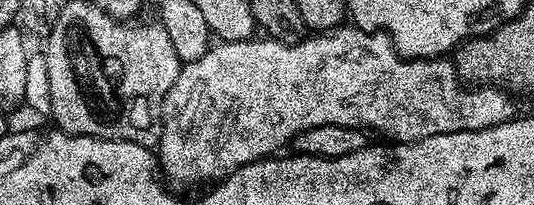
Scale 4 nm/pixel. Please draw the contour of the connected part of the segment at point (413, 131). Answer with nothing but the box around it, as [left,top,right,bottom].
[157,26,516,185]

